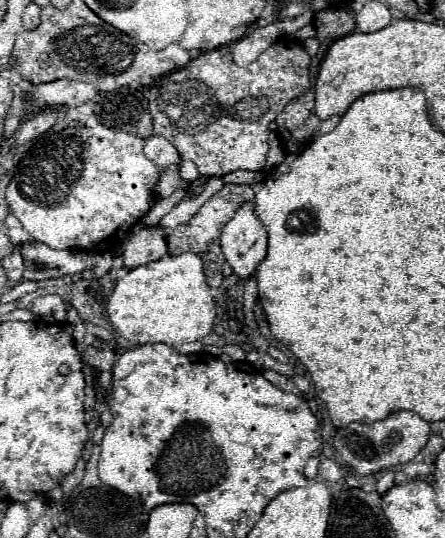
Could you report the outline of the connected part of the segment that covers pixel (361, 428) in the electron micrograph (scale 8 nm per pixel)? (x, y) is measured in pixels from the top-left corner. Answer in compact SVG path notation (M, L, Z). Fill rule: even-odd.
M393 410L385 420L377 422L351 422L347 428L339 428L333 438L333 446L357 474L369 474L381 468L395 466L399 462L411 462L415 454L425 446L429 438L429 422L411 410Z

